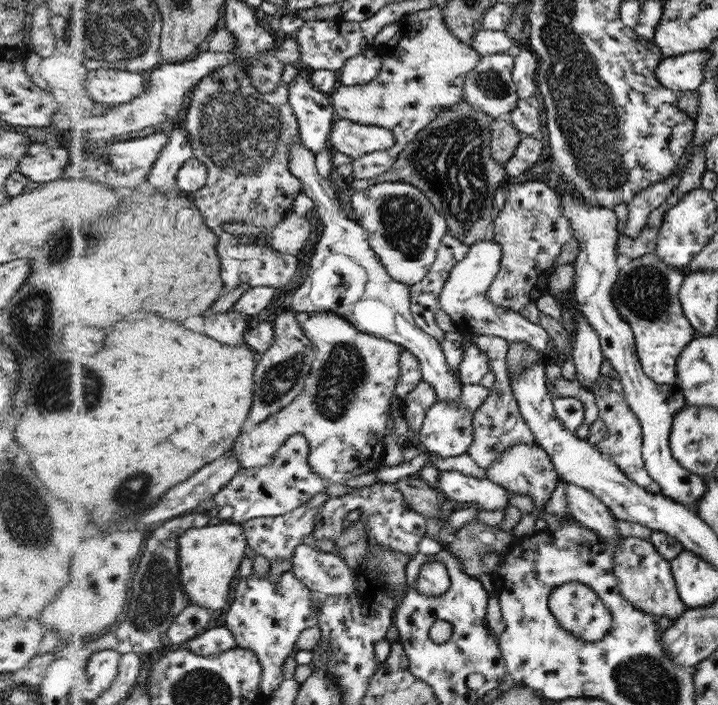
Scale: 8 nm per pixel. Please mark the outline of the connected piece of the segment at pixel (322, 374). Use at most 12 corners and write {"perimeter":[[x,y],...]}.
{"perimeter":[[300,313],[305,391],[228,455],[268,466],[311,442],[330,484],[383,465],[398,342]]}

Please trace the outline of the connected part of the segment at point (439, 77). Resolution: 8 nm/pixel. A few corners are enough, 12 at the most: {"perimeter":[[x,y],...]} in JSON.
{"perimeter":[[442,5],[397,23],[375,79],[329,94],[336,119],[395,143],[352,161],[393,168],[464,99],[480,55],[450,33]]}

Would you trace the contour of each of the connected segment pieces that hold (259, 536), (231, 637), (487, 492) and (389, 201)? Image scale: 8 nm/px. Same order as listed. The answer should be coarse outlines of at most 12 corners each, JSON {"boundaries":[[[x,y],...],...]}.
{"boundaries":[[[319,508],[245,523],[251,548],[290,560],[315,536]],[[225,625],[208,628],[183,647],[216,656],[240,646]],[[441,470],[437,486],[456,503],[484,511],[509,506],[506,489],[488,479]],[[412,183],[354,191],[392,280],[423,281],[447,220]]]}

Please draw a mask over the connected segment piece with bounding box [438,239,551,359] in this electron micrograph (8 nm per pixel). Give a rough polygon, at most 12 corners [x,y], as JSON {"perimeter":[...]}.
{"perimeter":[[470,247],[438,305],[458,332],[528,343],[549,356],[549,334],[515,310],[486,300],[502,247]]}

